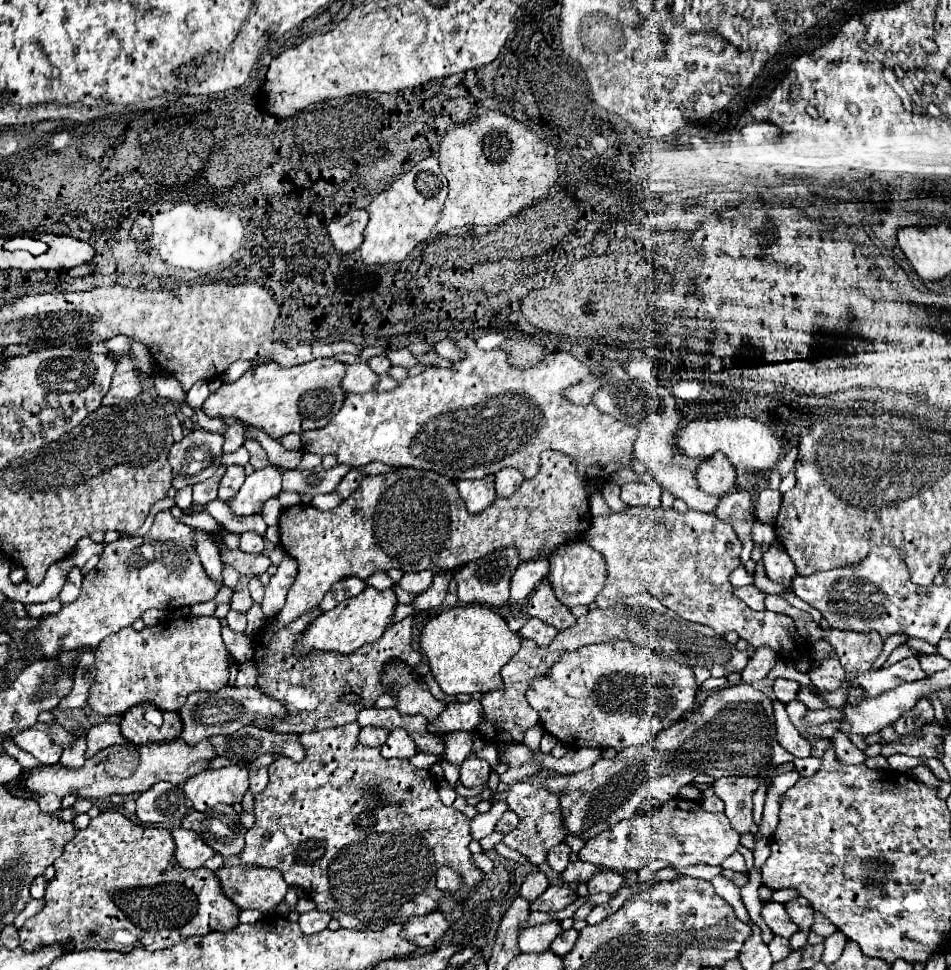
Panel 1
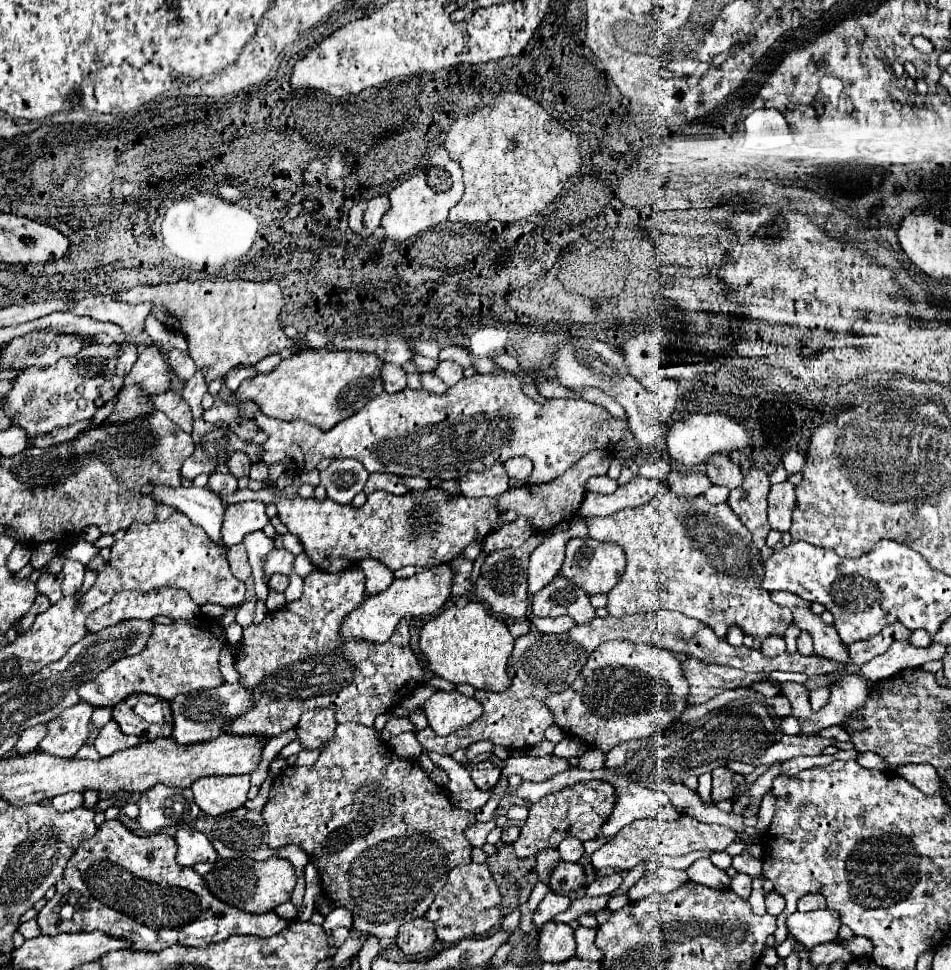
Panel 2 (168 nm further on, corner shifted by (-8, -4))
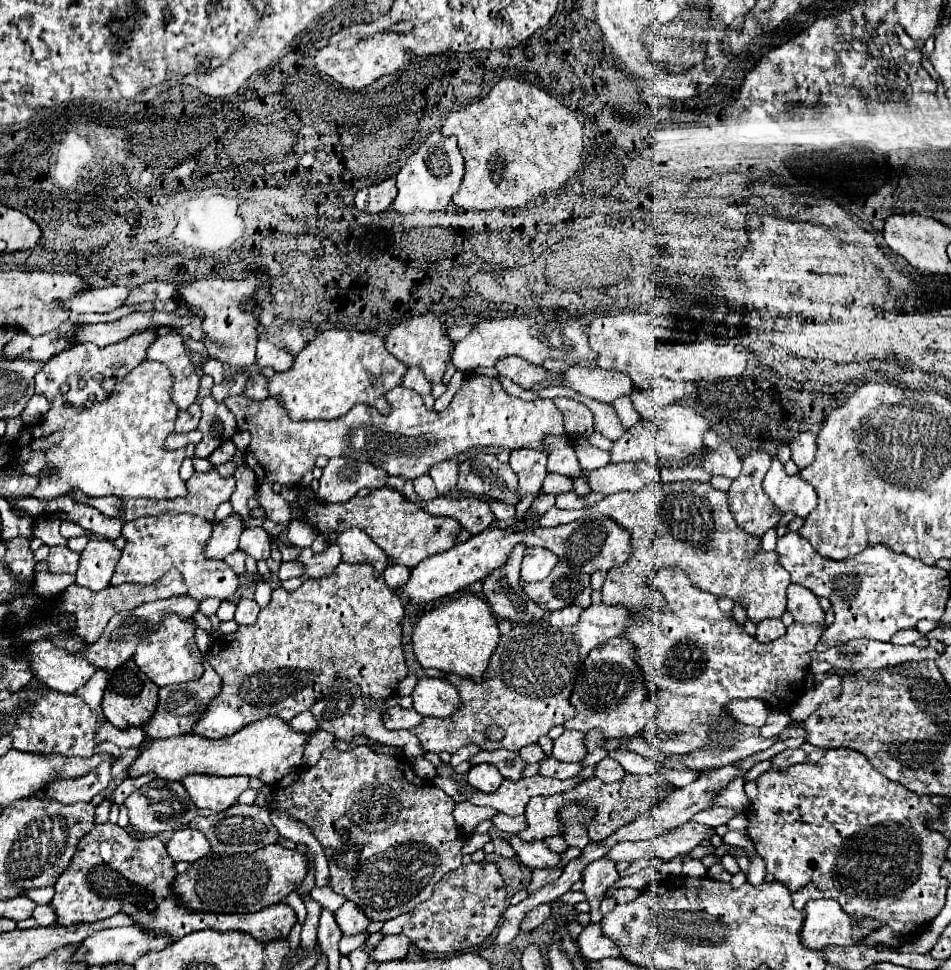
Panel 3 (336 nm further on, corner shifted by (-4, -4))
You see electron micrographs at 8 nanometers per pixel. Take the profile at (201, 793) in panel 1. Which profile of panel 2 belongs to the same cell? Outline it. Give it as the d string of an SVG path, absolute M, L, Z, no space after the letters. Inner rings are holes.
M249 774L237 776L207 776L199 778L191 790L195 804L209 816L217 816L229 810L245 806L249 792Z

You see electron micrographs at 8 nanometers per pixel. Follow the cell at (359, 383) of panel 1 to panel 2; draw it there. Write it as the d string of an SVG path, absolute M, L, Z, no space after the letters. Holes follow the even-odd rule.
M383 364L381 368L381 382L383 382L383 390L385 392L397 392L401 388L405 388L405 370L401 366L395 364Z

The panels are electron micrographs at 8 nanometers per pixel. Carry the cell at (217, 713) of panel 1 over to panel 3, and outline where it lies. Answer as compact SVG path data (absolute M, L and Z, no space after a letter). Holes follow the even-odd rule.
M203 660L203 666L205 666L205 674L201 680L193 680L187 684L175 684L171 688L159 688L157 708L155 708L151 720L143 726L143 730L149 738L157 740L157 738L171 738L171 736L187 734L193 728L193 724L201 718L209 700L221 690L221 678L217 676L217 672L209 666L207 660Z

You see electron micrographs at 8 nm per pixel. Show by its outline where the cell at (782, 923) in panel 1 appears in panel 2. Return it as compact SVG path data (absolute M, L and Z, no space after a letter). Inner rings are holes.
M827 908L807 914L793 912L787 916L789 934L807 950L817 944L833 942L837 938L839 926L841 926L839 916L835 912L829 912Z

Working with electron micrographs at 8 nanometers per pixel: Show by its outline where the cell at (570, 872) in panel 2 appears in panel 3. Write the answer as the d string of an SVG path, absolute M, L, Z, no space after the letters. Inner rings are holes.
M511 834L507 838L507 842L513 846L513 850L517 852L517 856L521 858L521 862L527 868L555 868L559 866L559 854L549 850L547 844L543 840L533 840L533 842L525 842L521 840L517 834Z

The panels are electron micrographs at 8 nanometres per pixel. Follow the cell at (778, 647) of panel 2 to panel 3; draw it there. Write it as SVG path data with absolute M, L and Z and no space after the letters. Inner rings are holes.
M765 618L757 624L757 640L759 642L771 642L775 638L781 638L785 634L785 626L781 618Z

